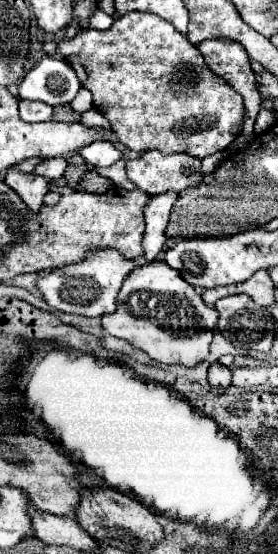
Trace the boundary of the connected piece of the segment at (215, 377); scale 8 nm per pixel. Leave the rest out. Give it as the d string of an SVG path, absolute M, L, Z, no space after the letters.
M211 364L209 366L209 384L215 388L227 388L231 386L231 370L221 364Z

